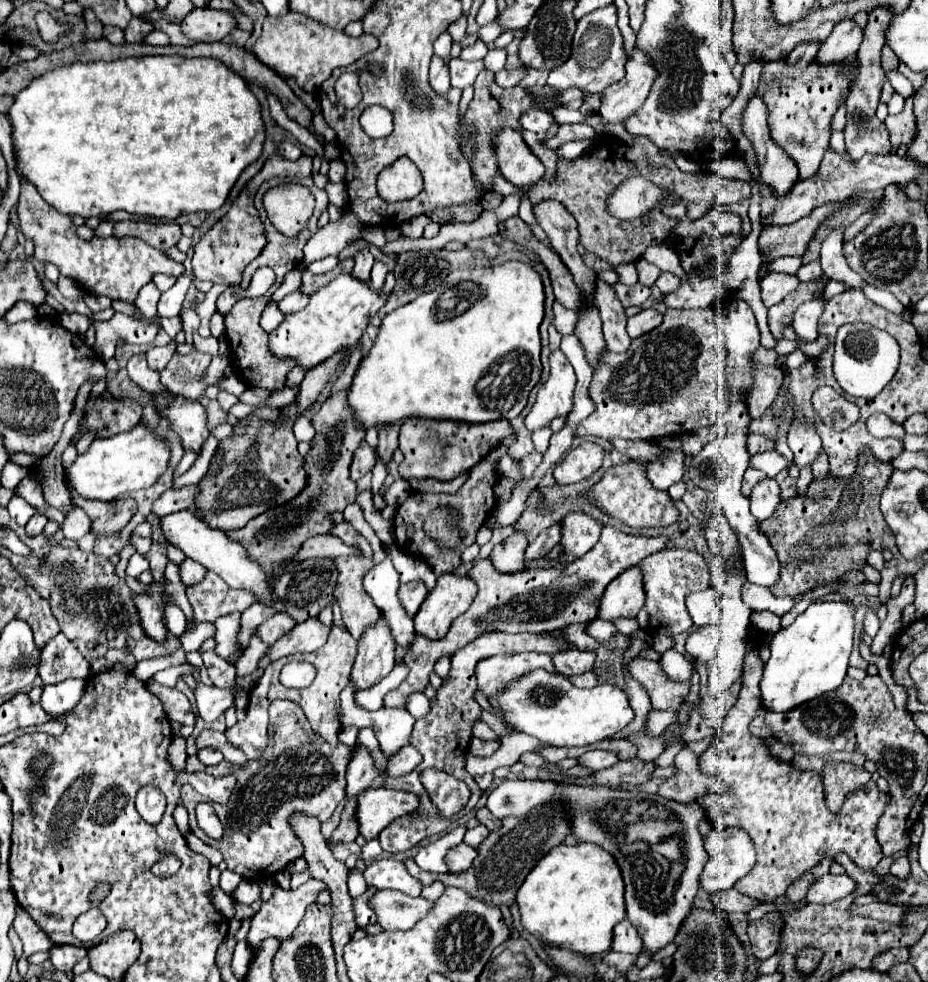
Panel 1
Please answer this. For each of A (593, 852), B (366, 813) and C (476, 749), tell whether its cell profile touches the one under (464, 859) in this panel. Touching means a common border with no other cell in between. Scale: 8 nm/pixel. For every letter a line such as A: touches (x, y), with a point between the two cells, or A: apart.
A: apart
B: apart
C: apart

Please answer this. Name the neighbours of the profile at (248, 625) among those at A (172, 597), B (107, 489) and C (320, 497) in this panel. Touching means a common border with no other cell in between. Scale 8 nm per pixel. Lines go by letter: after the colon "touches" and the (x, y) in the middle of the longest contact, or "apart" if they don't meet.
A: apart
B: apart
C: apart

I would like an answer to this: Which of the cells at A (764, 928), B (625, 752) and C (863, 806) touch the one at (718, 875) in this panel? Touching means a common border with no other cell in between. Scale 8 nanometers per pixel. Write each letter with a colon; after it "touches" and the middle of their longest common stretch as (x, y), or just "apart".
A: apart
B: apart
C: touches (752, 844)

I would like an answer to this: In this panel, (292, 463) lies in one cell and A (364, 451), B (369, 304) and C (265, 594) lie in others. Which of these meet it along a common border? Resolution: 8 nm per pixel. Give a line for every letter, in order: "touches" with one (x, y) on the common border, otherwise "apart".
A: apart
B: touches (327, 357)
C: touches (207, 524)

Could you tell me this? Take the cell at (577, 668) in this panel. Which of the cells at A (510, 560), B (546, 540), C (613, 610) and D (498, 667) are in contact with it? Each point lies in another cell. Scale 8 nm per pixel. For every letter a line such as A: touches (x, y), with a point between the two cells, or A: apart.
A: apart
B: apart
C: apart
D: touches (553, 664)

